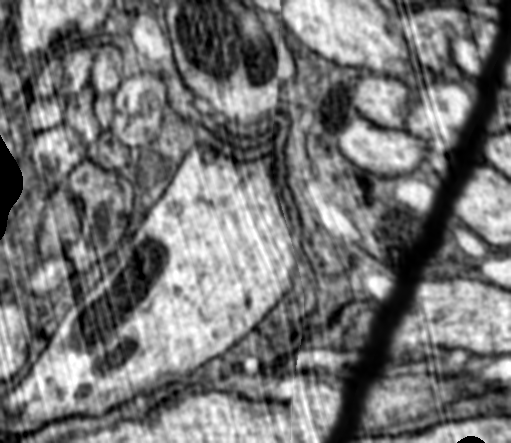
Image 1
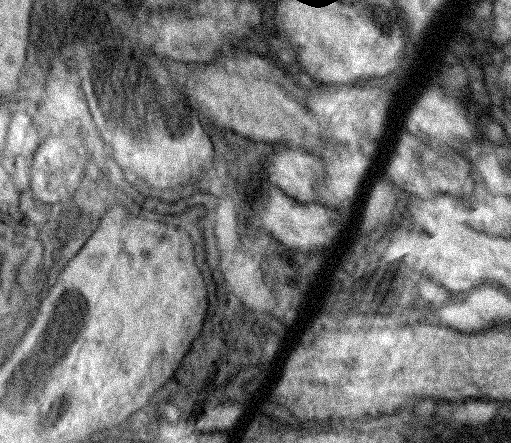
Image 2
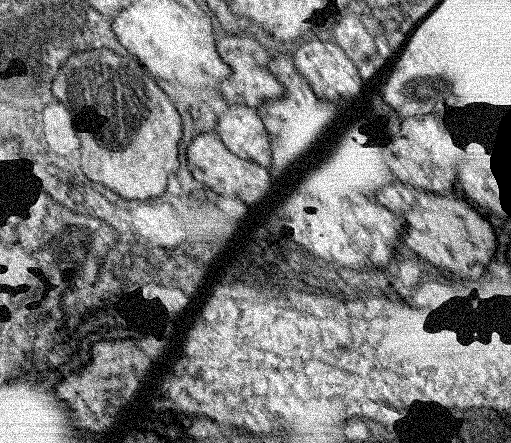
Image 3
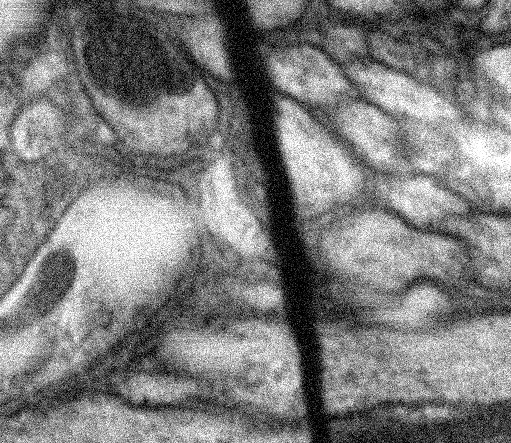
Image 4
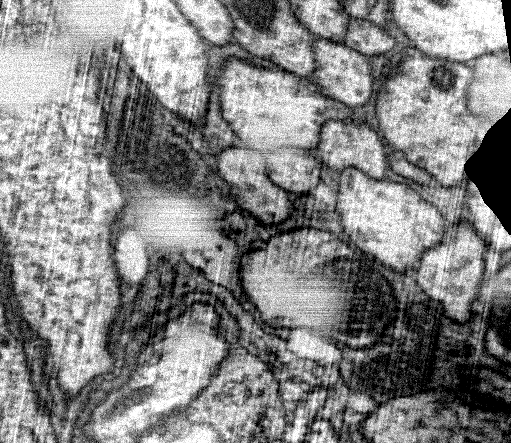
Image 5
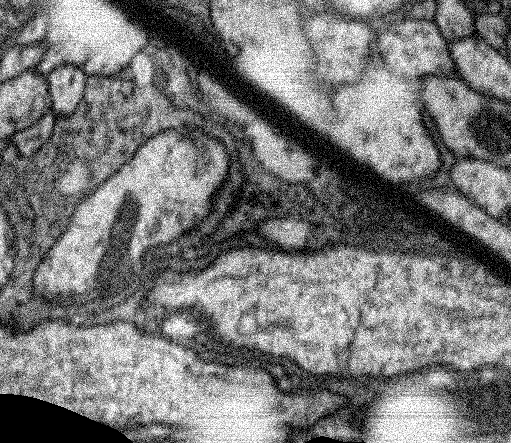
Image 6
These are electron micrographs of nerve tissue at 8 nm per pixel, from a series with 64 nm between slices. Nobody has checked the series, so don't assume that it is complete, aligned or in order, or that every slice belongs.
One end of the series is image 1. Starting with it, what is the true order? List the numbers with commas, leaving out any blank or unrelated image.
1, 2, 4, 6, 5, 3

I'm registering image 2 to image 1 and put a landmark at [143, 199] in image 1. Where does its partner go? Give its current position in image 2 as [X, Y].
[62, 253]

